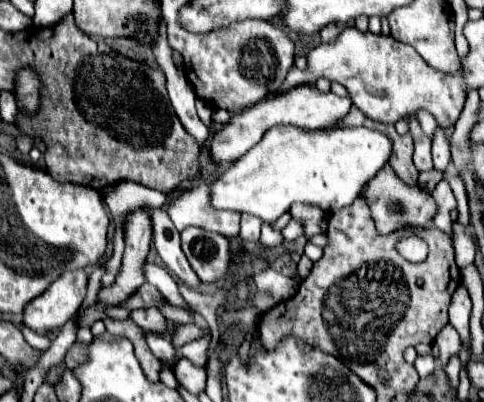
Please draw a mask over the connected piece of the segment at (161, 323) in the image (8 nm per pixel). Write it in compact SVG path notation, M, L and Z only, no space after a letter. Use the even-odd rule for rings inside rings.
M132 311L132 319L146 331L146 333L160 333L166 335L168 333L168 323L162 317L160 311Z

